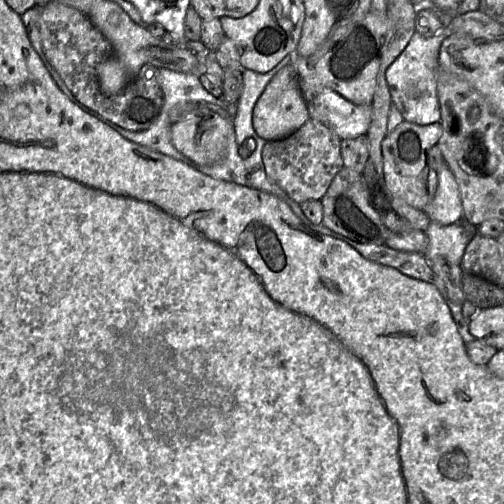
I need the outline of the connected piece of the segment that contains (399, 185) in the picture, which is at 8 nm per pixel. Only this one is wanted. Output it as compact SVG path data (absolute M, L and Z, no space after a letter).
M404 121L381 144L383 173L386 187L407 205L423 211L432 201L437 191L438 177L436 170L428 163L429 149L438 144L442 135L440 123L418 125Z

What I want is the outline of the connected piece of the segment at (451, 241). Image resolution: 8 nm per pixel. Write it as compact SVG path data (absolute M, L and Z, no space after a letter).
M431 221L425 234L428 246L424 256L428 261L442 257L454 265L460 265L467 245L478 232L477 227L462 222L442 225Z

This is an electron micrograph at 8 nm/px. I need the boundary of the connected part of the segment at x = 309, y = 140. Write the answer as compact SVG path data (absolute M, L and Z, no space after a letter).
M310 117L290 136L266 142L262 149L265 172L295 202L321 200L335 175L344 167L341 140L333 130Z

